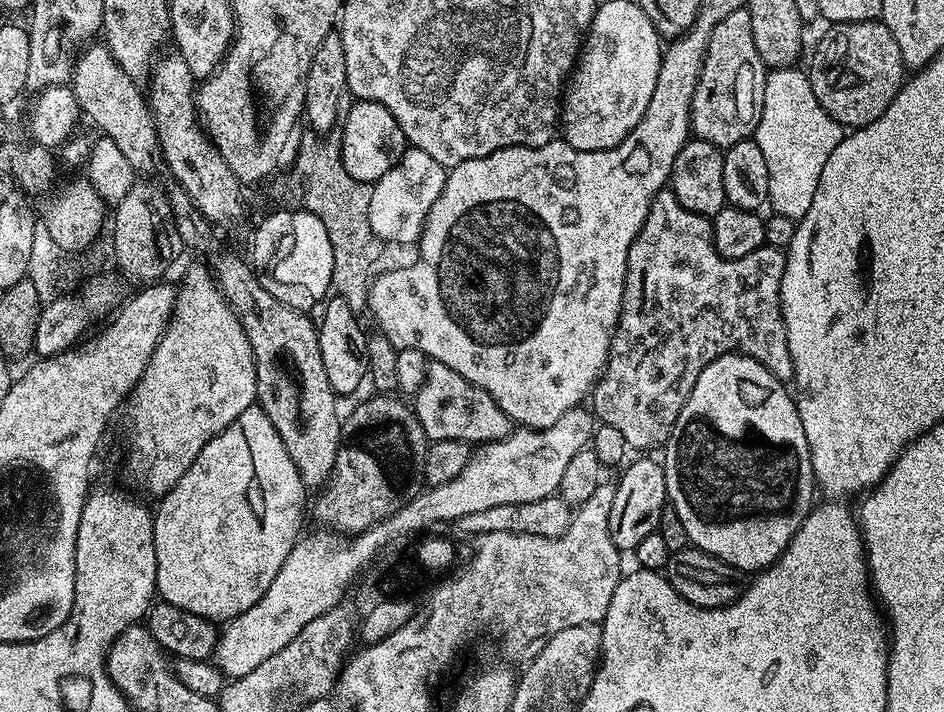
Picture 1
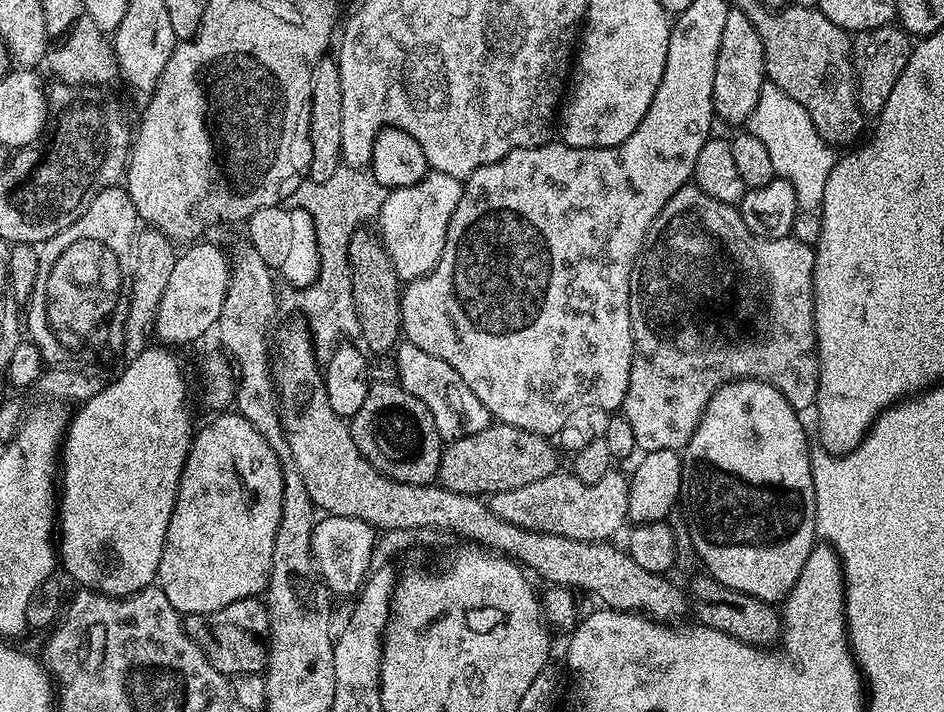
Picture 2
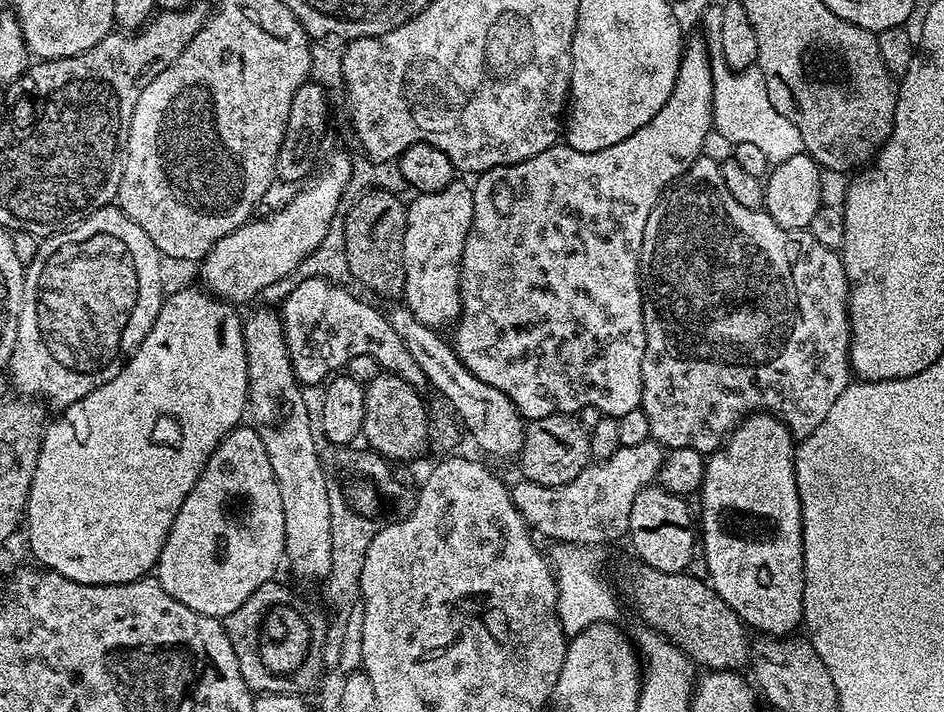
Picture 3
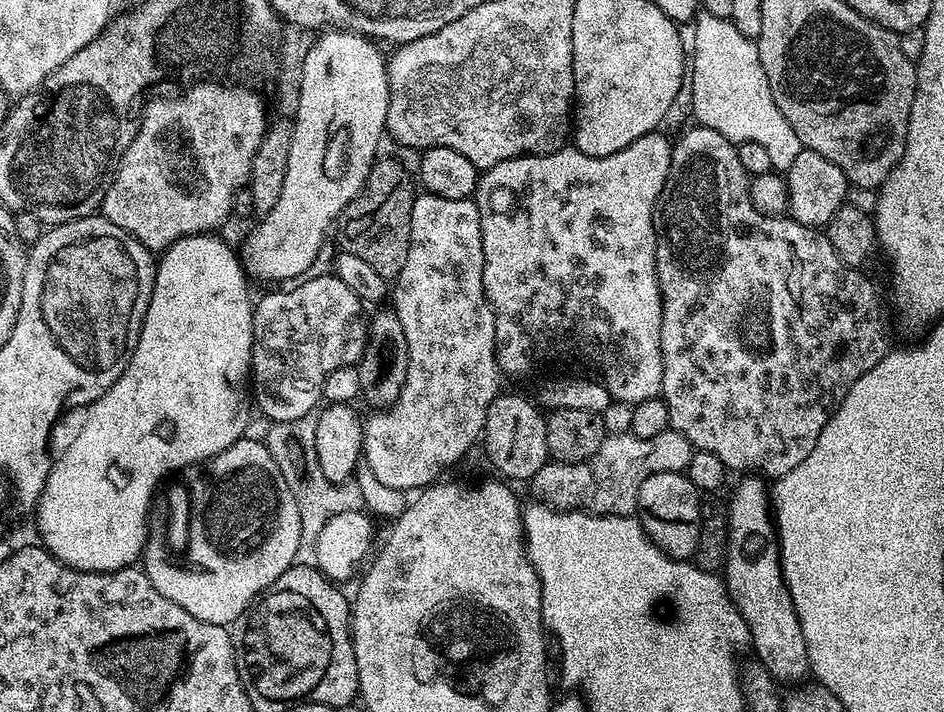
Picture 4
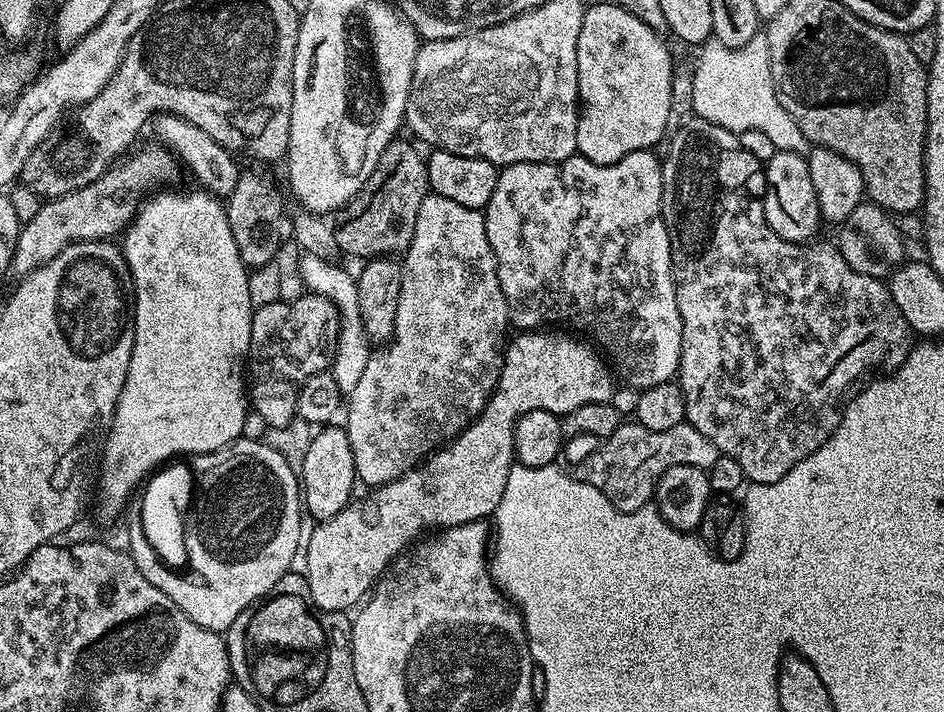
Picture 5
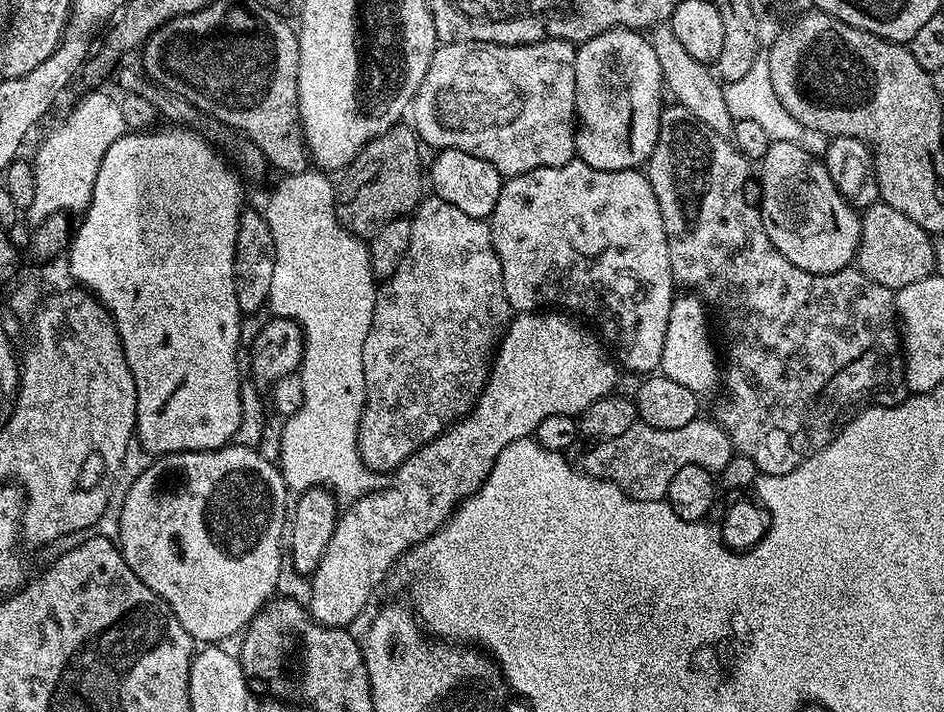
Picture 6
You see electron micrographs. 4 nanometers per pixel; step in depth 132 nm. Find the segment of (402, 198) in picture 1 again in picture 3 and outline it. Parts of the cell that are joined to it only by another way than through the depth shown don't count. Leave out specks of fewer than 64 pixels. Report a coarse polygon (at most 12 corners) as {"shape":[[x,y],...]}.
{"shape":[[473,185],[407,205],[403,303],[418,322],[460,319]]}

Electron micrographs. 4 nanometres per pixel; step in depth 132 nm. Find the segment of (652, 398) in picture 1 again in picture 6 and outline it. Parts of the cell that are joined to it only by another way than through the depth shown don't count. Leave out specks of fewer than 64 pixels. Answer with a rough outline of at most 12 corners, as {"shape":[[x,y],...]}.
{"shape":[[665,107],[672,279],[720,319],[757,473],[898,406],[894,292],[770,242],[729,137]]}

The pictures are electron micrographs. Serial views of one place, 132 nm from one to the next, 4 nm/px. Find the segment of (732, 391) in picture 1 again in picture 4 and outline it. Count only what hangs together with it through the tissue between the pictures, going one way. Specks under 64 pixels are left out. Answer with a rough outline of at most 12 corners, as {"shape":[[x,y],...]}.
{"shape":[[770,488],[726,504],[722,576],[777,685],[809,675]]}

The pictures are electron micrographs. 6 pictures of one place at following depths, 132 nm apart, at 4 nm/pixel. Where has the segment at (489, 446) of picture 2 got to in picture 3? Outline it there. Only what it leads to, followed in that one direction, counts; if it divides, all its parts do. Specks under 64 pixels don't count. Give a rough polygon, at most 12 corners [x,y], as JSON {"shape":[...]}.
{"shape":[[572,414],[527,421],[519,475],[574,482],[593,459]]}

